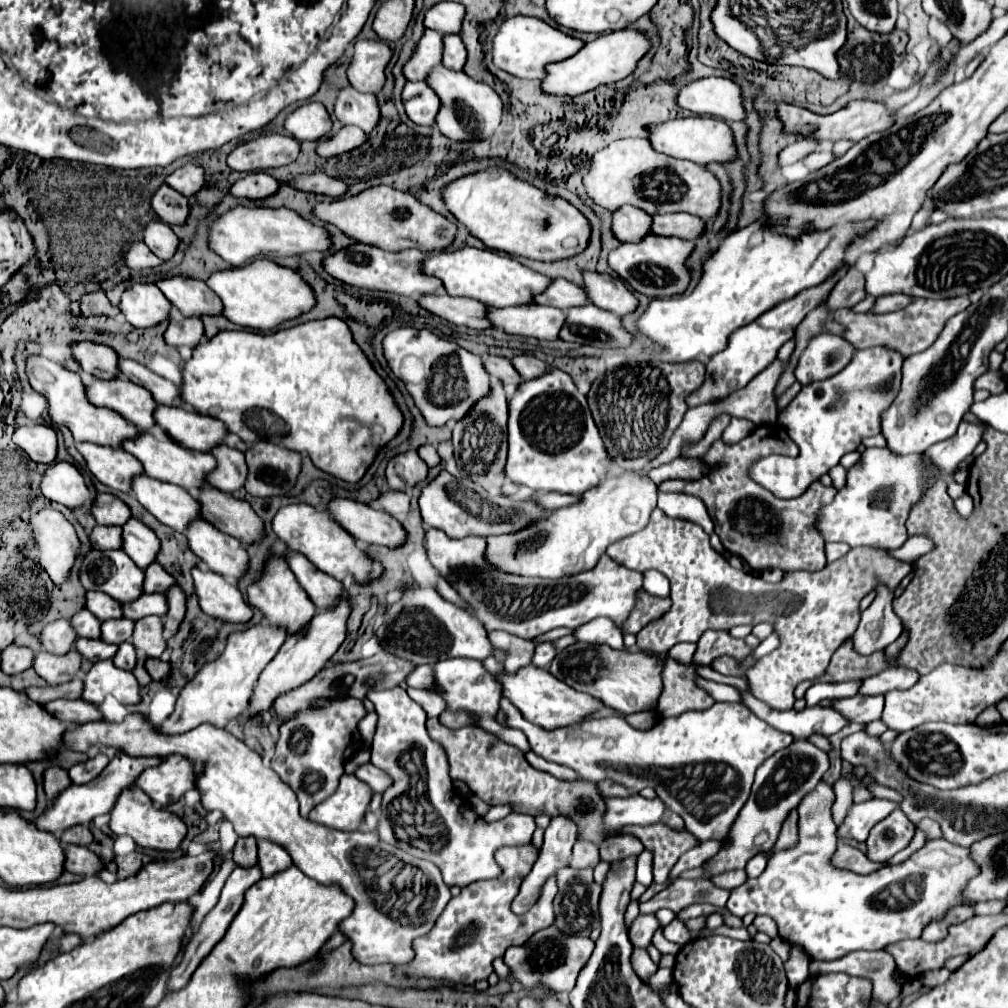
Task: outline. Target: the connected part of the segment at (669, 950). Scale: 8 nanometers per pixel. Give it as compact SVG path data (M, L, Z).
M660 927L654 934L652 938L653 945L660 951L661 954L672 954L676 955L680 949L681 946L676 945L675 943L672 943L665 939L663 936L662 927Z

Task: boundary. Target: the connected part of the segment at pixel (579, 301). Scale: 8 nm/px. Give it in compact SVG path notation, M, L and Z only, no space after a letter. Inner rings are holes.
M554 279L544 293L536 295L536 303L568 311L572 307L588 305L590 299L588 299L588 295L584 293L582 287L578 287L578 285L574 285L566 279Z

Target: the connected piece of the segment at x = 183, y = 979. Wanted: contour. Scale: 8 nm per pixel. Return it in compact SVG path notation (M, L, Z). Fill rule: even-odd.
M236 867L236 869L230 873L230 877L226 879L226 885L224 885L224 889L222 889L222 895L220 895L218 905L204 917L198 933L196 933L196 935L190 939L190 943L186 945L186 951L184 951L184 957L182 957L180 965L178 965L176 969L172 969L172 973L168 975L166 993L172 993L172 991L178 991L178 989L186 987L186 983L188 983L190 977L192 977L192 973L194 973L196 967L200 965L200 961L202 961L202 959L212 951L212 947L224 937L228 925L232 923L232 919L234 919L236 913L240 911L240 907L242 907L242 903L244 903L244 893L246 893L246 889L250 889L260 877L262 877L262 873L260 873L258 867L252 867L252 869L240 869L240 867Z

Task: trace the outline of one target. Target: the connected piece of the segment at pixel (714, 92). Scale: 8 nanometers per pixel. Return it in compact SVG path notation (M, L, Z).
M706 77L686 83L678 93L678 105L694 115L710 115L724 121L746 119L742 87L724 77Z

